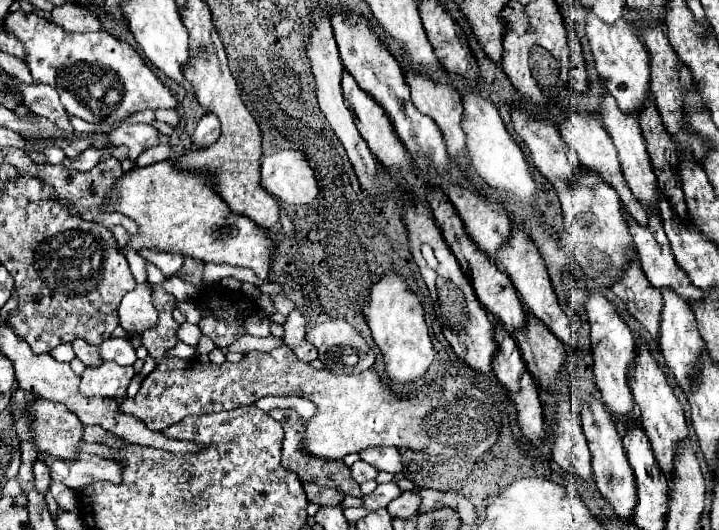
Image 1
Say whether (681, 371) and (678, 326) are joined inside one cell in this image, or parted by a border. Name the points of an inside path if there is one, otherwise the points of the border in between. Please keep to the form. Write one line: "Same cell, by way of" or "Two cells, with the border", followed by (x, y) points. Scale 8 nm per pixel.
Same cell, by way of (681, 349)

